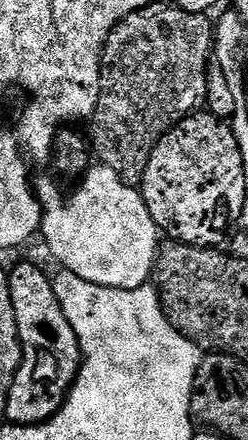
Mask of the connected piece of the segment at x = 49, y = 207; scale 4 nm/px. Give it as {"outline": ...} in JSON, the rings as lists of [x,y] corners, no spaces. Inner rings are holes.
{"outline":[[[103,163],[91,167],[70,196],[64,196],[60,187],[62,185],[49,174],[35,184],[37,201],[41,203],[39,236],[45,239],[50,254],[61,263],[60,267],[71,274],[79,274],[83,282],[95,282],[95,286],[107,286],[115,290],[135,290],[150,283],[153,266],[157,263],[159,229],[140,191],[134,185],[122,182],[119,174]]]}

